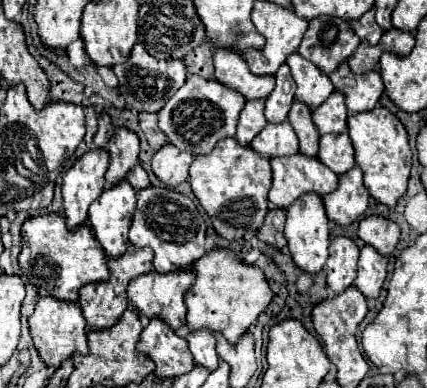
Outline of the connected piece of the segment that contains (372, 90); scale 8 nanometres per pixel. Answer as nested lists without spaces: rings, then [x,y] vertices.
[[[346,61],[340,63],[340,67],[330,75],[330,79],[334,87],[346,95],[348,115],[374,109],[380,95],[384,93],[384,83],[378,71],[354,75]]]

